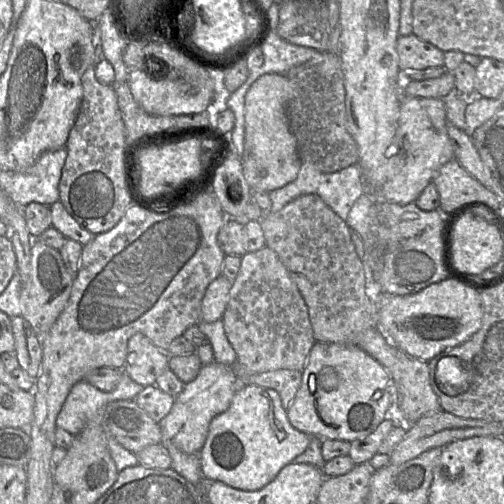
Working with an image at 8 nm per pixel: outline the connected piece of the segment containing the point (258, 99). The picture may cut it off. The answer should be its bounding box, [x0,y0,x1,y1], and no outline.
[241,73,302,192]

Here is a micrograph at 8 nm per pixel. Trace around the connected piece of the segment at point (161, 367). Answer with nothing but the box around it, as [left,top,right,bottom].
[123,333,169,387]

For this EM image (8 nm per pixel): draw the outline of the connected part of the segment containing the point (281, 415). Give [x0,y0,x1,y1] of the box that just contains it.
[199,385,312,491]

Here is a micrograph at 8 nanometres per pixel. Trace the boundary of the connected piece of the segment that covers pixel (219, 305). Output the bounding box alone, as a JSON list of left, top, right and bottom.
[201,274,232,323]

